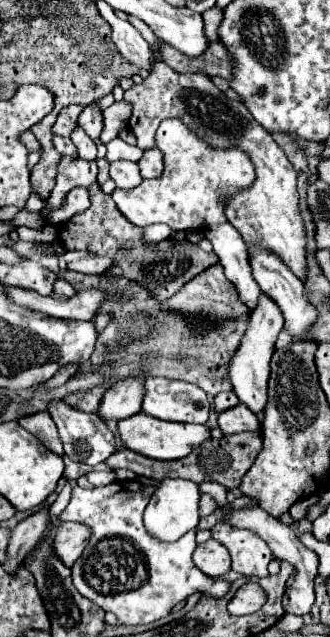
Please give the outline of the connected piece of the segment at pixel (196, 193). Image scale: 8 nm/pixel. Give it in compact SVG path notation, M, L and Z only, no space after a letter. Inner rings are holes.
M166 119L156 131L155 142L164 154L164 173L160 179L144 179L142 185L138 185L136 189L130 189L130 191L116 189L112 193L112 199L114 199L116 207L120 209L120 213L138 227L164 223L172 231L206 231L212 225L226 223L228 219L224 215L224 207L226 207L228 199L234 193L248 189L256 179L256 169L254 169L254 163L250 161L250 157L242 149L236 149L236 147L220 149L220 147L208 145L178 119Z

